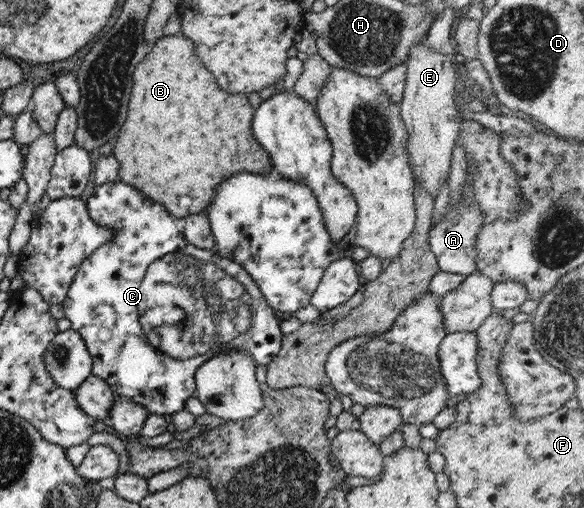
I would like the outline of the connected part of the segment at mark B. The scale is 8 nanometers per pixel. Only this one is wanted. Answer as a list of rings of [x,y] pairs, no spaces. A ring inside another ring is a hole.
[[[177,33],[170,36],[161,36],[152,44],[153,46],[149,53],[146,53],[145,57],[134,67],[132,88],[128,99],[127,119],[125,119],[125,123],[119,129],[119,137],[113,141],[112,157],[119,165],[117,181],[133,186],[140,193],[143,192],[147,199],[161,203],[175,221],[180,222],[186,215],[203,213],[215,193],[215,188],[223,180],[230,178],[233,174],[237,174],[237,171],[249,171],[252,174],[266,176],[272,171],[272,167],[269,163],[268,153],[257,143],[254,137],[251,137],[251,131],[249,131],[251,105],[249,105],[247,97],[245,95],[227,95],[227,91],[219,91],[219,87],[217,87],[217,83],[213,79],[213,74],[207,73],[204,63],[200,62],[193,42],[189,38],[185,38],[183,34]]]

